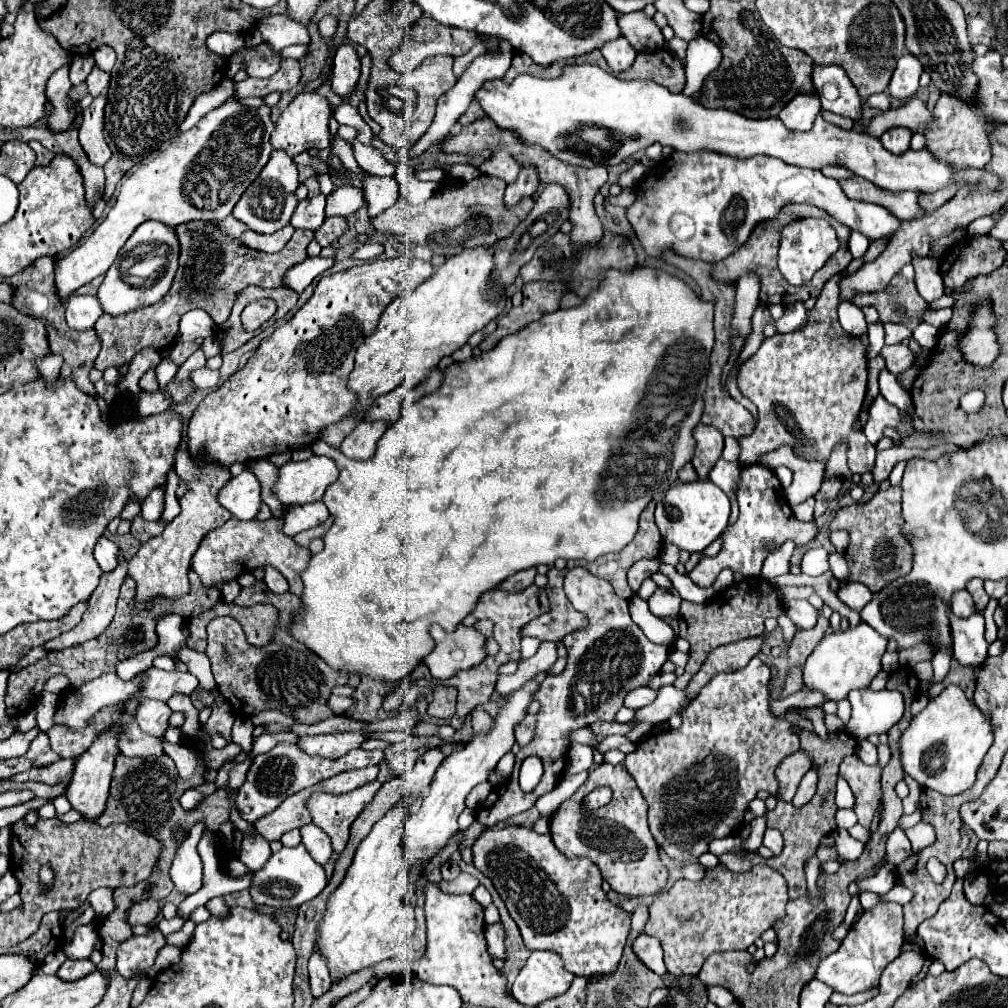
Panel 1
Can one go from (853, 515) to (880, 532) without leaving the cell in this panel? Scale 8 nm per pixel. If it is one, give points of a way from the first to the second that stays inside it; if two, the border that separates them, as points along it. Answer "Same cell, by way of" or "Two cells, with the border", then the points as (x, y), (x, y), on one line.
Same cell, by way of (864, 527)

